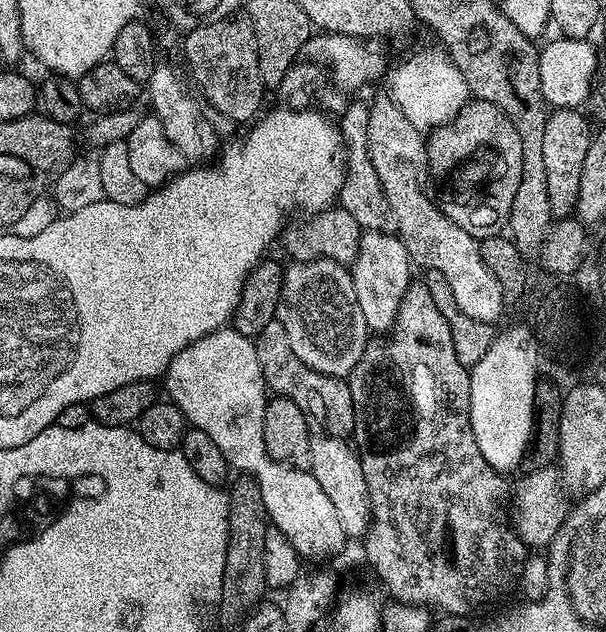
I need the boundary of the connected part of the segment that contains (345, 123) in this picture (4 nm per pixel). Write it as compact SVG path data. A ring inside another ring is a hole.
M356 100L338 119L340 136L344 140L344 185L338 197L339 207L344 208L360 224L361 229L369 232L383 233L389 227L390 213L386 194L382 190L382 182L378 182L378 174L370 162L370 146L368 145L368 127L370 126L369 105Z

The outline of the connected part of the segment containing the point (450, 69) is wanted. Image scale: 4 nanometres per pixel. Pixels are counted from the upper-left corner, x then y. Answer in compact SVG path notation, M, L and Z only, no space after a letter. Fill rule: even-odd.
M428 48L412 55L403 65L389 69L388 95L416 129L428 132L449 124L470 98L467 77L453 66L443 49Z

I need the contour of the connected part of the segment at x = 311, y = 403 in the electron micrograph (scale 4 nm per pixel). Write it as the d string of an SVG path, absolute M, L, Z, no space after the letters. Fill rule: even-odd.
M279 319L272 320L266 330L254 340L258 350L258 362L262 366L264 383L275 395L285 396L294 402L303 412L307 412L313 421L321 424L323 431L329 436L348 438L356 431L356 415L354 414L354 398L350 394L347 383L343 379L315 372L306 362L294 354L290 346L290 338L286 338L286 330Z

